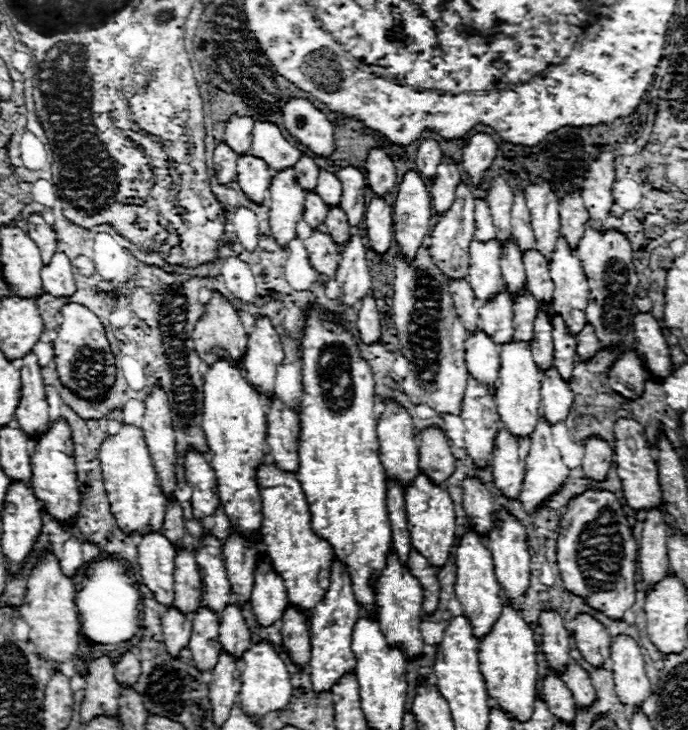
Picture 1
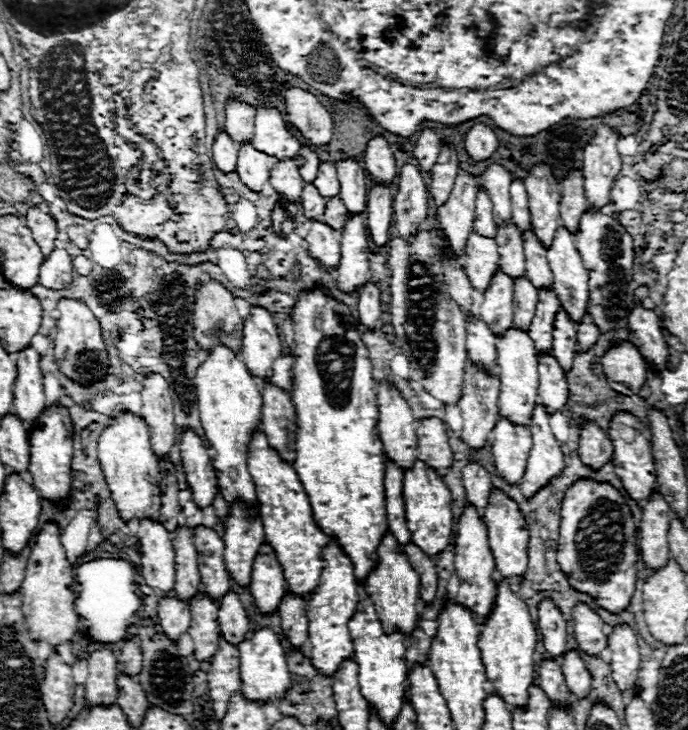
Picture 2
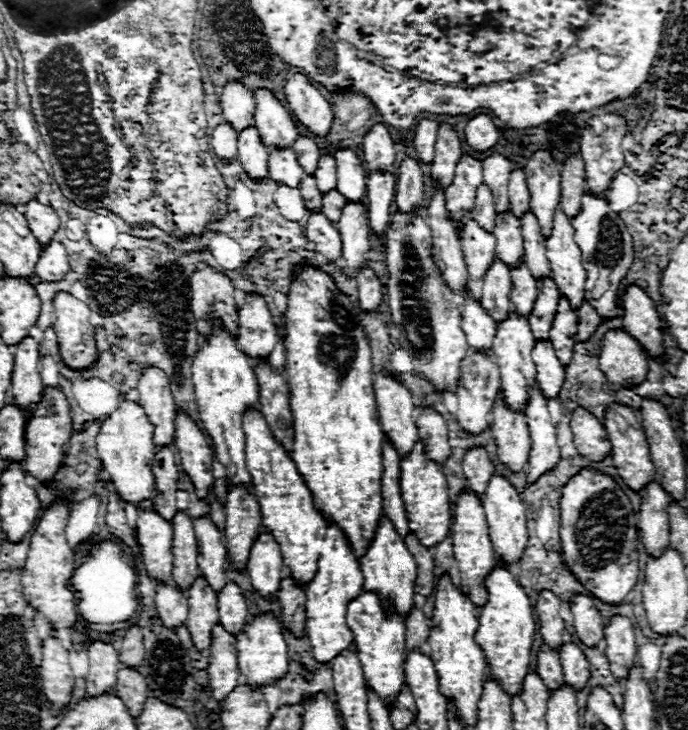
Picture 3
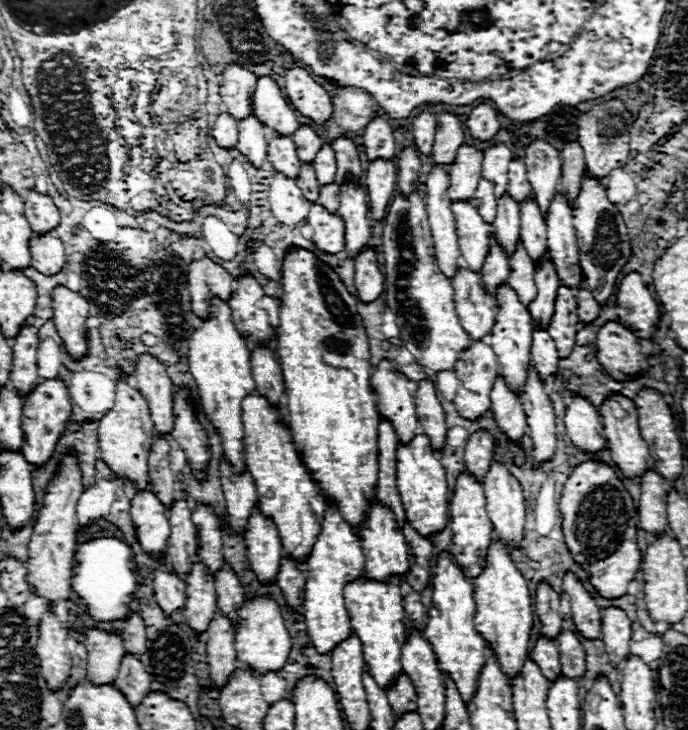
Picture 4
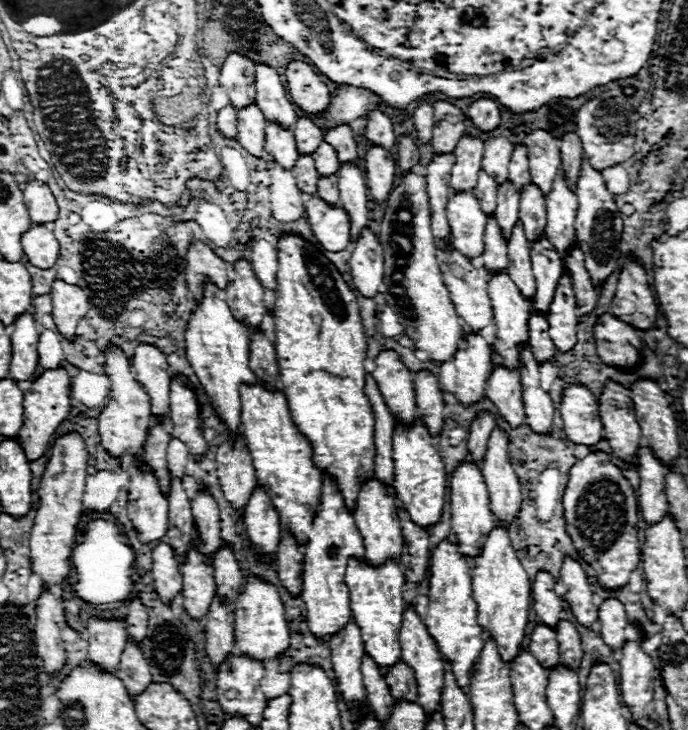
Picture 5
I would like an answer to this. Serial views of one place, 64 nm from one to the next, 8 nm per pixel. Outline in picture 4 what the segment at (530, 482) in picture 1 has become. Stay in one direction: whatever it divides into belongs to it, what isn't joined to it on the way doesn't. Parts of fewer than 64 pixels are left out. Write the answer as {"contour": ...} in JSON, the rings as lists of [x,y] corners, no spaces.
{"contour":[[[530,370],[526,390],[524,390],[520,402],[522,402],[522,408],[528,418],[528,436],[532,438],[532,442],[536,442],[536,450],[532,452],[532,460],[534,460],[534,464],[544,464],[544,462],[552,460],[552,456],[556,452],[556,428],[554,428],[554,410],[550,408],[550,398],[544,392],[542,382],[534,370]]]}

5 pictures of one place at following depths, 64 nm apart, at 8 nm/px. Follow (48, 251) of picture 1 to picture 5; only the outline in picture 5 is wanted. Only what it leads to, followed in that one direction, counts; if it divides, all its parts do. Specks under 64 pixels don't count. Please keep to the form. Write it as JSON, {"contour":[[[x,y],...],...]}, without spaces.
{"contour":[[[30,180],[24,184],[22,192],[24,192],[24,204],[28,208],[28,216],[32,218],[34,224],[48,224],[58,218],[56,200],[46,184],[40,186],[34,180]]]}

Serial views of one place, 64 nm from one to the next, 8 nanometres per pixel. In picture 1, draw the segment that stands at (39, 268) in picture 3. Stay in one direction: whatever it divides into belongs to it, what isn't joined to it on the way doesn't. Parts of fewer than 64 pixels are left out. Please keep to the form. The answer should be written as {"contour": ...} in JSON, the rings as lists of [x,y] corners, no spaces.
{"contour":[[[56,252],[52,262],[42,268],[42,286],[56,298],[70,298],[76,292],[72,264],[62,252]]]}

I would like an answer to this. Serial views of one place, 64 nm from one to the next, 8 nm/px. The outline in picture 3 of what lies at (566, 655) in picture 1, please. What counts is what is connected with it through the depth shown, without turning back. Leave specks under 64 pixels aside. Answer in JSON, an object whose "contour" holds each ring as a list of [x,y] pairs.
{"contour":[[[544,590],[544,594],[540,594],[538,602],[536,602],[536,616],[538,616],[538,624],[540,624],[540,634],[544,638],[544,644],[552,650],[558,650],[564,642],[562,636],[566,634],[566,624],[558,614],[560,608],[560,600]]]}

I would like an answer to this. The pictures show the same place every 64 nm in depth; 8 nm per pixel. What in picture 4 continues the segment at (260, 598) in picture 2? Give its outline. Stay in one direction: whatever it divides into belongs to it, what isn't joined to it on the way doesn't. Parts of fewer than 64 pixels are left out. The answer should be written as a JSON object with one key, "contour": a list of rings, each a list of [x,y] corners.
{"contour":[[[256,508],[246,534],[246,558],[250,568],[258,576],[260,584],[268,586],[276,580],[282,562],[282,544],[276,526],[264,520],[262,512]]]}

